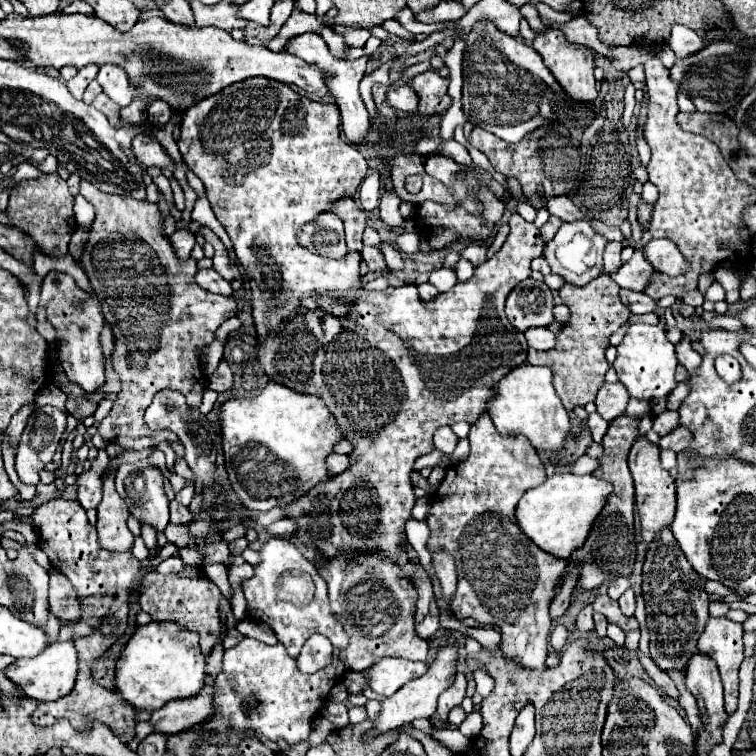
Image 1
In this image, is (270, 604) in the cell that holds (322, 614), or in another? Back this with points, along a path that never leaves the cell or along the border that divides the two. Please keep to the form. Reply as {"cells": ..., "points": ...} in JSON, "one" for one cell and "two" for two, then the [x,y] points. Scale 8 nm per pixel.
{"cells":"one","points":[[296,615]]}

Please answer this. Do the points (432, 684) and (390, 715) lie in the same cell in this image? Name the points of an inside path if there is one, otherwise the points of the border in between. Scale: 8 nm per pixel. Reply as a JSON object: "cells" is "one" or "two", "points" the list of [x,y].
{"cells":"one","points":[[409,698]]}

